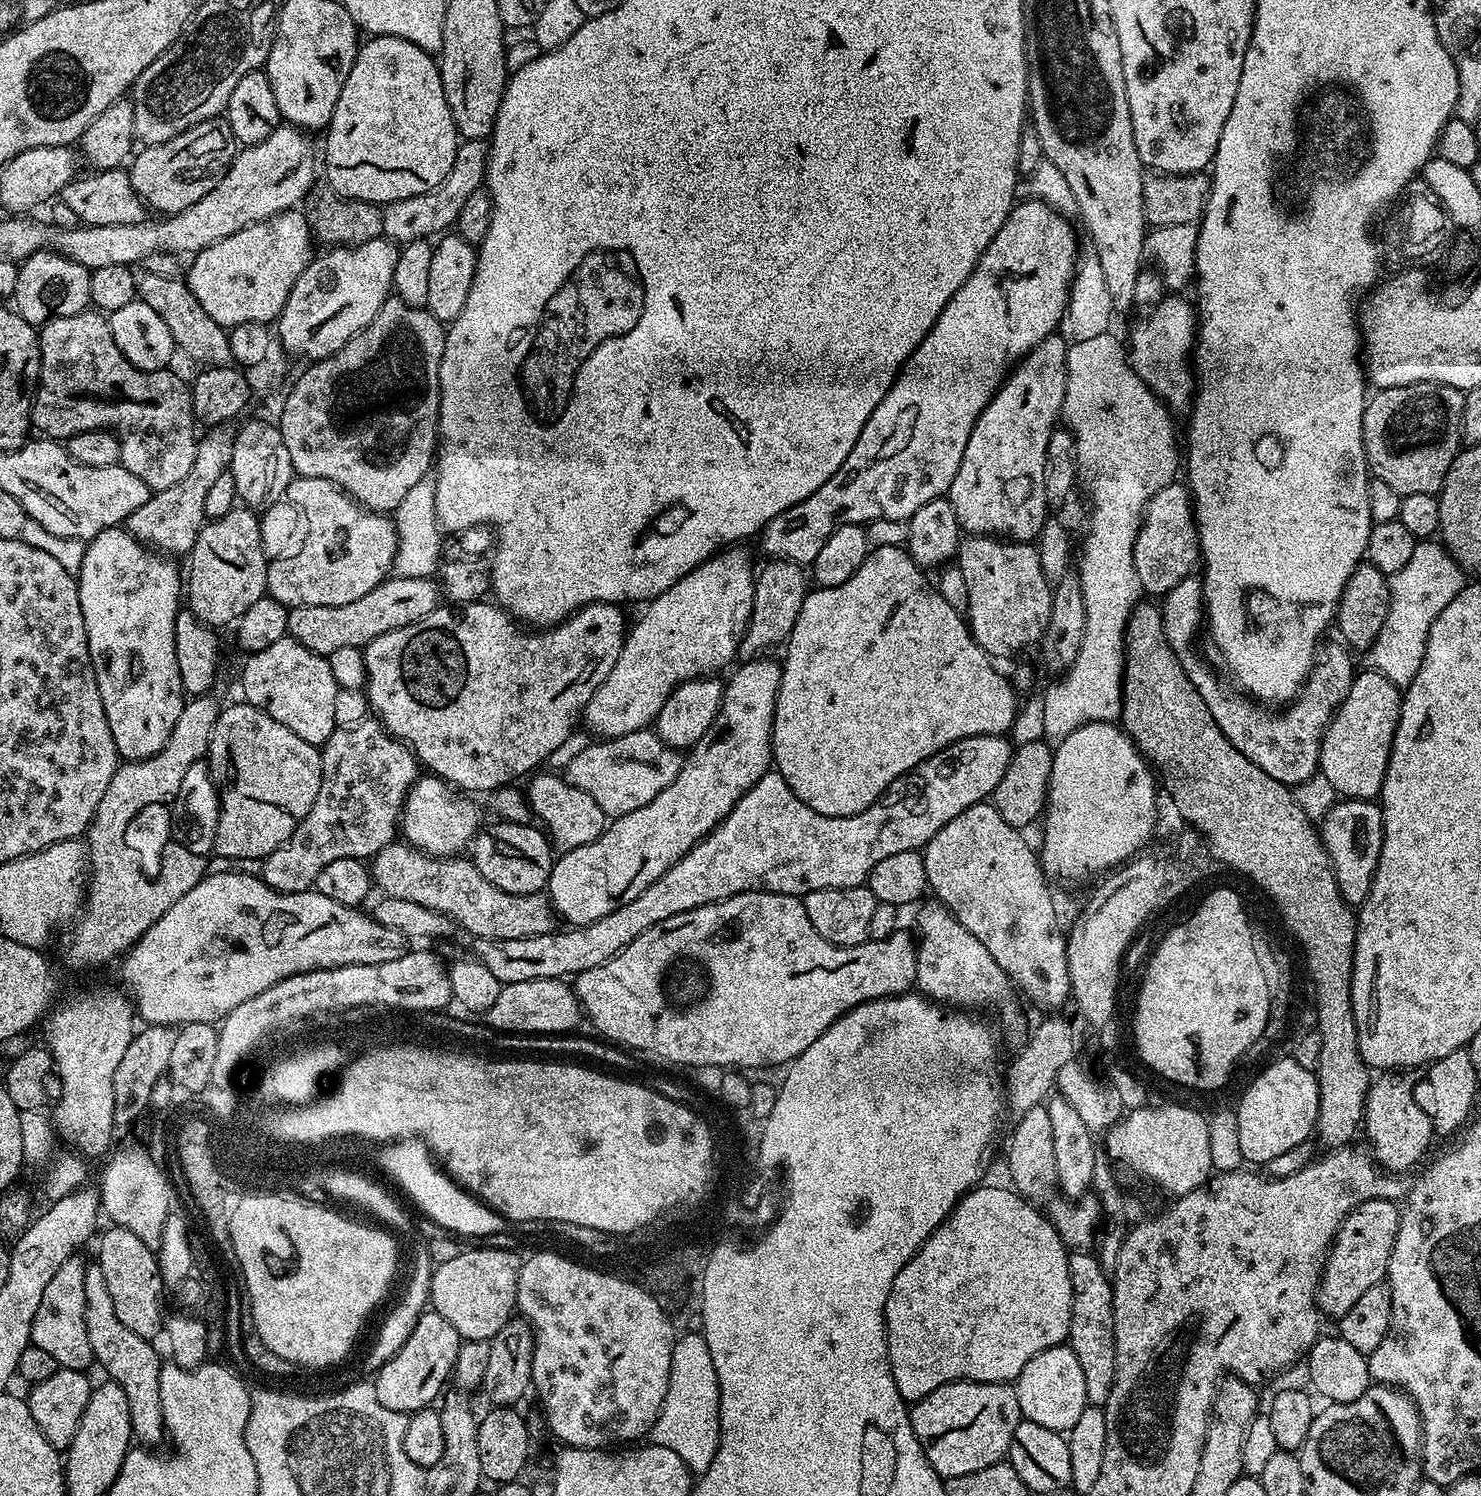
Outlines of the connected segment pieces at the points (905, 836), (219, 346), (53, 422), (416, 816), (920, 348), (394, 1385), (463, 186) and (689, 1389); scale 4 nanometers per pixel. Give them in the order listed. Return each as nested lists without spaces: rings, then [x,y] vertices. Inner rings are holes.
[[[1007,735],[962,738],[958,743],[948,745],[914,766],[905,776],[890,782],[887,790],[870,807],[853,816],[827,816],[818,814],[818,810],[810,810],[810,806],[806,806],[806,802],[802,802],[802,798],[790,790],[786,778],[770,770],[758,778],[758,782],[754,782],[746,794],[742,794],[728,817],[709,836],[698,841],[675,866],[666,870],[662,878],[658,878],[658,882],[638,894],[634,902],[626,902],[626,906],[606,914],[606,918],[565,927],[565,932],[553,930],[534,938],[476,940],[475,959],[480,960],[482,966],[494,974],[494,978],[498,978],[501,986],[531,980],[575,978],[581,972],[594,970],[594,966],[602,966],[602,962],[614,958],[622,949],[630,946],[638,934],[650,930],[650,926],[658,926],[658,922],[666,922],[666,918],[694,910],[698,906],[713,904],[743,892],[781,892],[803,898],[823,888],[861,887],[867,881],[870,870],[874,870],[882,858],[890,858],[890,854],[902,854],[902,850],[914,852],[923,849],[930,838],[934,838],[934,834],[938,834],[938,830],[950,822],[950,818],[958,818],[962,810],[987,801],[998,782],[1002,782],[1002,774],[1006,774],[1006,766],[1010,766],[1013,751],[1014,744]]]
[[[140,272],[136,278],[136,294],[139,303],[150,306],[150,310],[154,310],[154,314],[158,314],[158,318],[162,318],[162,322],[166,322],[166,330],[170,330],[170,338],[173,345],[177,349],[180,348],[192,360],[204,364],[200,366],[211,366],[216,370],[224,370],[233,363],[230,350],[230,342],[228,341],[228,333],[220,327],[218,322],[214,322],[214,318],[210,318],[210,314],[206,314],[202,310],[202,306],[194,298],[189,290],[187,283],[171,280],[168,276],[159,276],[156,272]]]
[[[85,310],[66,318],[54,318],[39,329],[38,335],[40,338],[40,382],[37,384],[34,393],[31,423],[31,427],[35,431],[36,428],[40,431],[37,433],[43,434],[48,438],[67,438],[79,432],[94,432],[97,430],[114,432],[117,438],[120,439],[120,463],[123,464],[126,470],[130,470],[130,474],[138,474],[138,478],[142,478],[142,482],[146,482],[148,489],[169,488],[174,486],[174,482],[182,482],[182,478],[186,478],[186,474],[190,471],[190,466],[194,466],[194,450],[198,439],[198,431],[196,432],[198,421],[192,415],[192,388],[189,385],[184,385],[172,373],[172,370],[143,372],[135,368],[122,354],[122,350],[118,350],[118,342],[114,342],[111,323],[96,310]]]
[[[421,775],[404,800],[400,818],[403,839],[430,856],[460,856],[482,827],[480,808],[472,800],[438,776]]]
[[[1024,198],[1013,207],[1006,222],[1002,222],[1002,230],[998,230],[998,234],[994,234],[990,246],[986,246],[986,250],[974,266],[970,278],[966,278],[966,282],[962,282],[962,286],[958,286],[958,294],[954,294],[954,298],[950,298],[950,302],[946,302],[942,314],[938,314],[938,322],[934,322],[930,334],[926,334],[926,338],[922,338],[922,342],[914,350],[914,354],[910,354],[910,358],[896,375],[896,381],[890,386],[886,398],[882,398],[882,402],[878,402],[878,406],[874,406],[874,414],[870,414],[866,426],[862,426],[862,434],[858,434],[858,442],[854,442],[854,450],[850,450],[846,462],[842,462],[842,466],[838,466],[834,478],[830,478],[830,482],[826,482],[826,486],[814,490],[814,494],[810,494],[810,498],[806,498],[798,506],[790,506],[790,510],[778,514],[778,518],[771,520],[764,527],[764,531],[759,533],[758,541],[760,540],[761,546],[764,547],[765,557],[792,560],[798,565],[808,566],[811,565],[814,558],[818,558],[818,550],[822,550],[826,538],[830,538],[830,534],[834,534],[834,530],[838,526],[847,524],[867,526],[873,520],[906,522],[915,512],[922,510],[922,506],[926,506],[926,502],[947,497],[950,486],[954,482],[954,474],[958,474],[962,454],[966,454],[966,442],[970,442],[970,430],[974,430],[974,422],[978,418],[978,414],[990,402],[992,395],[1000,389],[1001,384],[1004,383],[1004,377],[1023,360],[1031,348],[1038,346],[1047,336],[1053,335],[1059,329],[1056,327],[1059,326],[1064,311],[1066,313],[1069,311],[1072,278],[1076,275],[1078,263],[1076,232],[1072,229],[1072,223],[1073,221],[1069,217],[1057,212],[1050,205],[1043,204],[1041,200]]]
[[[425,1310],[405,1345],[375,1373],[378,1402],[382,1402],[386,1410],[398,1410],[405,1414],[429,1407],[433,1403],[432,1399],[436,1395],[437,1399],[445,1391],[444,1383],[453,1375],[461,1343],[462,1337],[458,1330],[454,1330],[454,1326],[450,1326],[442,1314]]]
[[[464,140],[456,152],[454,166],[450,166],[450,174],[446,174],[446,178],[442,178],[434,190],[383,205],[384,236],[403,246],[415,240],[428,240],[447,233],[455,225],[458,210],[462,210],[466,198],[470,198],[470,194],[474,194],[474,190],[484,184],[484,171],[488,168],[488,145],[488,140]]]
[[[699,1331],[685,1336],[683,1333],[676,1341],[670,1362],[670,1386],[650,1440],[674,1450],[693,1474],[704,1472],[714,1462],[720,1441],[720,1387],[718,1374],[714,1374],[714,1361],[710,1359],[710,1346],[706,1346],[706,1338]]]

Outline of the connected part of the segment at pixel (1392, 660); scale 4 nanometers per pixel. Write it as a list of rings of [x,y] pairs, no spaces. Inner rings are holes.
[[[1435,539],[1417,542],[1410,562],[1406,562],[1402,570],[1388,577],[1390,610],[1386,614],[1386,622],[1382,622],[1382,630],[1378,630],[1378,638],[1372,647],[1367,649],[1367,667],[1390,678],[1390,682],[1394,682],[1397,688],[1407,688],[1410,682],[1414,682],[1418,666],[1422,666],[1434,618],[1438,618],[1438,614],[1442,614],[1442,610],[1446,610],[1446,606],[1454,602],[1456,595],[1464,589],[1465,583],[1464,569],[1448,553],[1443,543]]]

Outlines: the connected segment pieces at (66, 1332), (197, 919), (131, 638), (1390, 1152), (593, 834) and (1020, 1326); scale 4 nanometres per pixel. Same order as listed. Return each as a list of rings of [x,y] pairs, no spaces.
[[[73,1255],[58,1266],[54,1278],[50,1278],[46,1290],[42,1290],[42,1303],[32,1323],[32,1344],[38,1350],[46,1350],[60,1368],[84,1372],[93,1367],[94,1357],[90,1350],[90,1338],[86,1335],[86,1264]]]
[[[216,872],[212,876],[211,873],[205,875],[204,879],[198,882],[198,886],[194,886],[194,890],[190,890],[190,894],[182,894],[182,898],[178,898],[178,902],[174,902],[174,906],[170,906],[170,910],[166,910],[166,914],[162,914],[162,918],[158,918],[158,922],[154,922],[154,926],[150,926],[150,930],[146,930],[146,934],[142,934],[142,938],[138,938],[138,942],[124,953],[118,964],[120,980],[125,984],[123,987],[130,993],[135,1011],[145,1025],[179,1026],[194,1022],[212,1024],[223,1020],[230,1014],[230,1010],[242,1006],[242,1002],[262,994],[262,990],[274,986],[288,976],[313,972],[319,968],[341,968],[351,964],[381,964],[382,962],[390,962],[405,952],[406,937],[398,934],[398,930],[390,930],[390,926],[382,926],[382,922],[373,920],[371,915],[364,913],[363,916],[362,913],[360,908],[342,906],[338,902],[326,898],[326,894],[315,890],[275,892],[269,884],[264,883],[259,875],[247,876],[244,872]]]
[[[117,526],[102,530],[93,540],[87,541],[85,557],[82,558],[82,564],[78,573],[76,585],[78,586],[78,598],[82,602],[82,618],[86,622],[86,638],[88,639],[90,658],[94,666],[98,690],[102,694],[102,706],[106,710],[106,718],[110,722],[110,734],[114,734],[114,746],[117,753],[125,761],[145,760],[156,754],[162,746],[166,746],[166,742],[170,738],[170,734],[174,730],[174,726],[178,722],[178,718],[182,714],[186,703],[184,683],[178,674],[178,658],[174,650],[176,616],[182,611],[182,572],[181,569],[180,572],[176,569],[175,563],[177,564],[175,559],[145,546],[141,541],[135,540],[131,532]]]
[[[1415,1069],[1396,1070],[1371,1081],[1368,1097],[1364,1103],[1363,1135],[1368,1135],[1367,1143],[1377,1164],[1385,1170],[1412,1168],[1428,1152],[1434,1141],[1430,1118],[1418,1106],[1414,1098],[1414,1086],[1419,1080]]]
[[[543,772],[533,775],[527,781],[526,795],[533,817],[537,821],[541,820],[539,823],[549,841],[560,852],[569,852],[578,846],[586,846],[586,842],[594,842],[594,838],[601,836],[606,827],[606,817],[598,802],[594,802],[594,798],[590,798],[586,790],[578,790],[567,783],[563,775],[551,776],[550,773]]]
[[[977,1186],[957,1200],[952,1213],[941,1222],[930,1234],[927,1242],[920,1247],[898,1270],[898,1278],[894,1278],[894,1286],[890,1286],[890,1298],[886,1298],[884,1311],[884,1329],[888,1332],[888,1357],[894,1374],[894,1382],[905,1402],[915,1402],[926,1394],[938,1390],[938,1386],[952,1384],[956,1380],[977,1380],[979,1384],[1003,1384],[1015,1381],[1022,1366],[1034,1358],[1034,1354],[1042,1354],[1042,1350],[1063,1345],[1068,1339],[1070,1330],[1070,1314],[1072,1313],[1072,1291],[1070,1290],[1070,1270],[1068,1269],[1069,1249],[1062,1242],[1060,1235],[1054,1230],[1052,1221],[1043,1211],[1040,1212],[1035,1203],[1029,1202],[1011,1187],[984,1188]]]

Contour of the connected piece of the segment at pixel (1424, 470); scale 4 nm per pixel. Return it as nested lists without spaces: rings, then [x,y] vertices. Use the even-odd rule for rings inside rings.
[[[1411,384],[1373,391],[1367,397],[1362,414],[1364,449],[1371,475],[1386,482],[1386,486],[1394,486],[1394,490],[1398,490],[1401,496],[1439,493],[1450,466],[1462,450],[1463,413],[1464,392],[1454,386]]]

